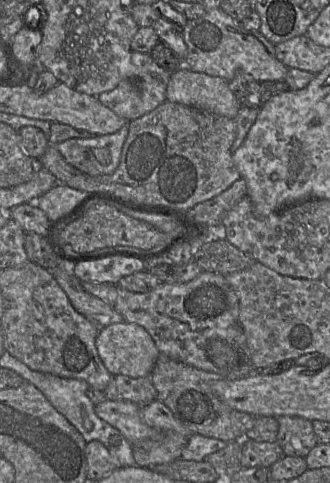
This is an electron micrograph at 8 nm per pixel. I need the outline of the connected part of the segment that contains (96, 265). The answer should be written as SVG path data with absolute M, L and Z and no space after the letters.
M113 256L84 261L71 268L80 281L117 284L118 281L145 269L145 263L136 258Z

